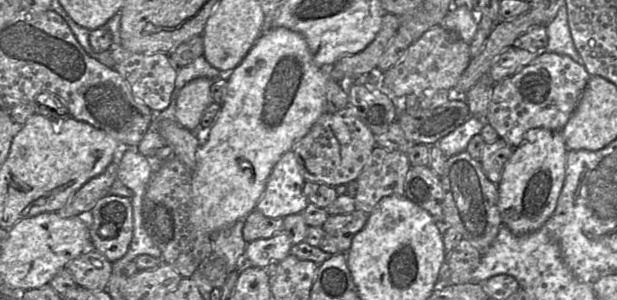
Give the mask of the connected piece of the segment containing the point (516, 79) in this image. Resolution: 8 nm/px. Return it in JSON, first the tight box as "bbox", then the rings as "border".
{"bbox":[485,52,590,148],"border":[[[539,52],[530,64],[494,85],[485,122],[495,129],[499,138],[513,148],[523,143],[524,135],[530,129],[561,131],[574,113],[590,78],[583,64],[576,63],[569,56]]]}

